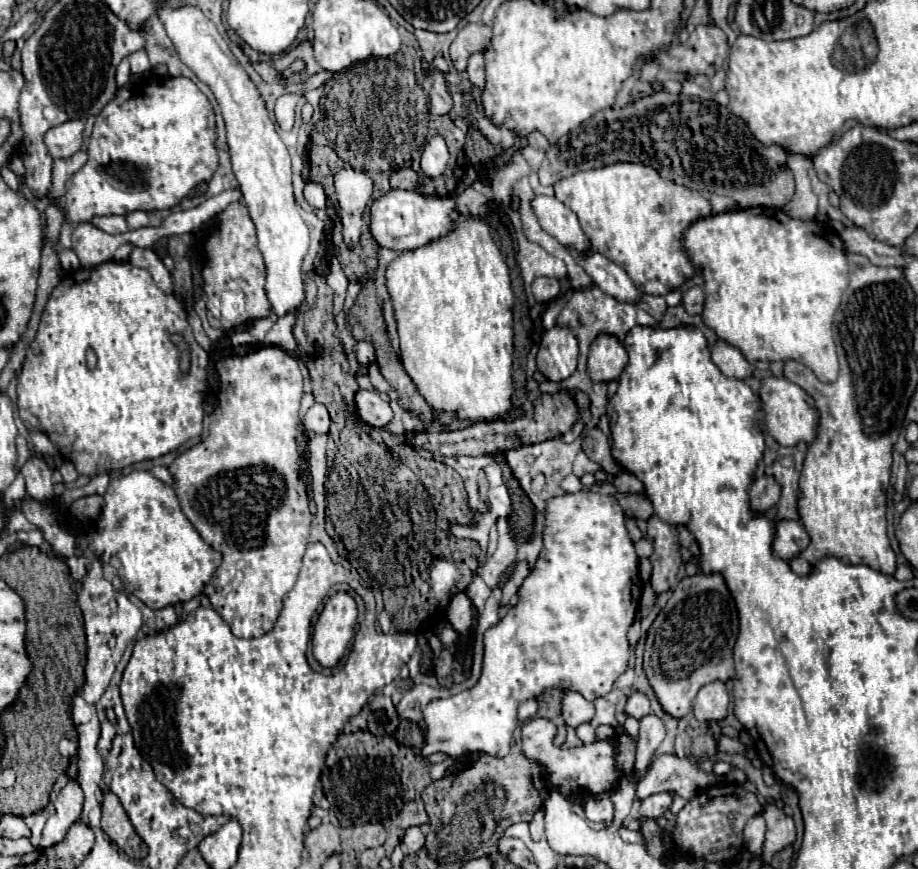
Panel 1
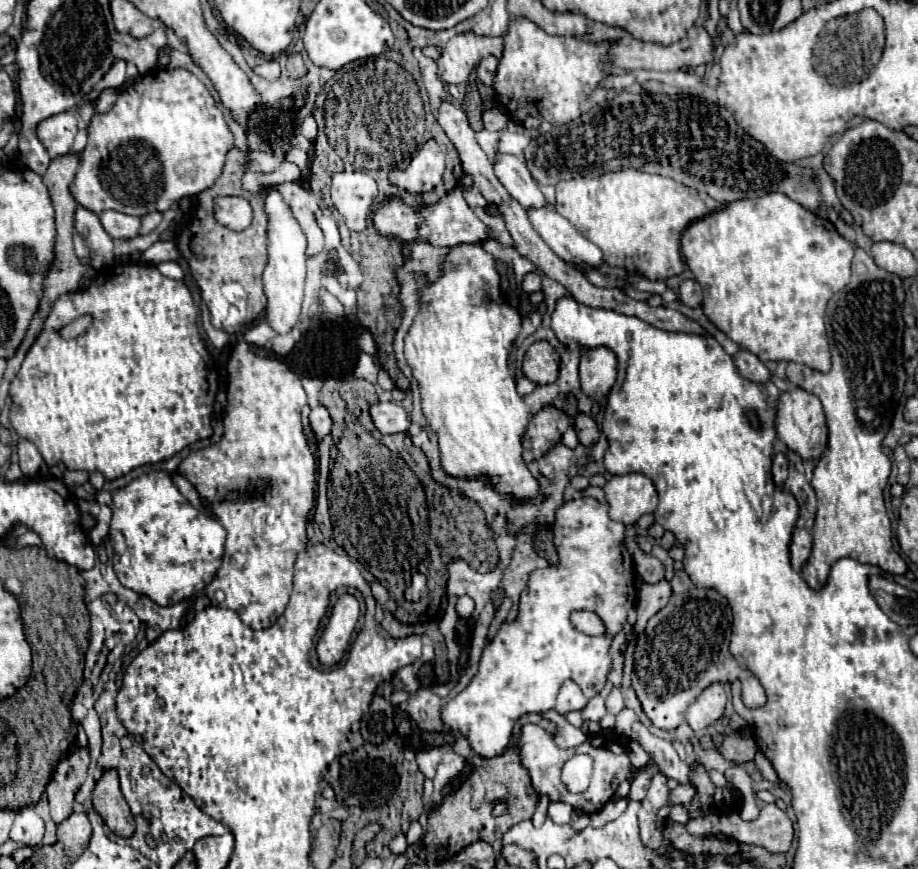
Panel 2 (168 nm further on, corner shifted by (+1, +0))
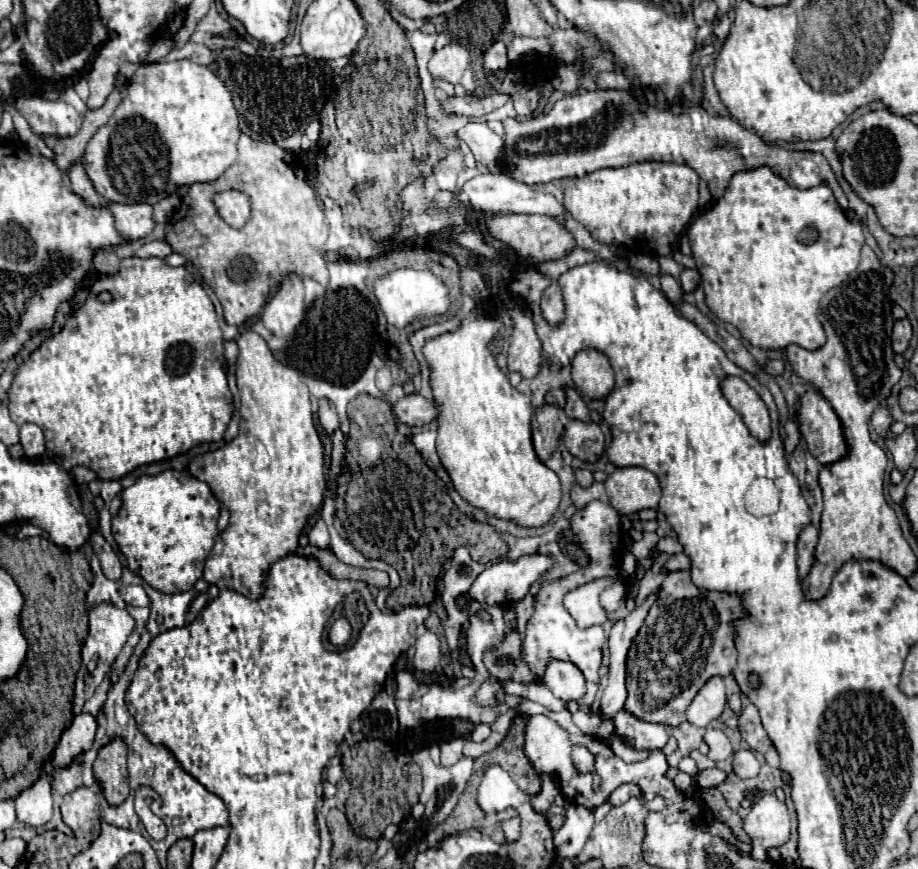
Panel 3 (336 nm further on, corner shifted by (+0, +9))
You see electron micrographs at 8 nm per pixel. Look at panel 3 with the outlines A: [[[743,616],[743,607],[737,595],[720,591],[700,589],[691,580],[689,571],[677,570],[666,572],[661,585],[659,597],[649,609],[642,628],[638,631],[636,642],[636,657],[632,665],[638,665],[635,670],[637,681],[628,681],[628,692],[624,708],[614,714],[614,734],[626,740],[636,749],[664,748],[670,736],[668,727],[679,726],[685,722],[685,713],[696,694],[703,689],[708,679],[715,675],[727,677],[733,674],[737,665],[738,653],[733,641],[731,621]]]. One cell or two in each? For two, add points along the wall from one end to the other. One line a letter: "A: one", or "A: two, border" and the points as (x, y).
A: two, border (624, 708), (639, 718), (660, 722), (667, 727)

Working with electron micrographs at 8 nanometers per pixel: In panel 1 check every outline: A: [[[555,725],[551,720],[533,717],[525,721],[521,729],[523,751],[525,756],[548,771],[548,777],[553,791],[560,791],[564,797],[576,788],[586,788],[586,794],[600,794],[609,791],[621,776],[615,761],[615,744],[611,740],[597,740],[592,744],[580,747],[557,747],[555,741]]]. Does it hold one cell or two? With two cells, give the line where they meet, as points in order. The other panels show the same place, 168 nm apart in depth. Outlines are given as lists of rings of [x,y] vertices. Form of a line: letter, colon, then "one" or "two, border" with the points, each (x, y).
A: one

